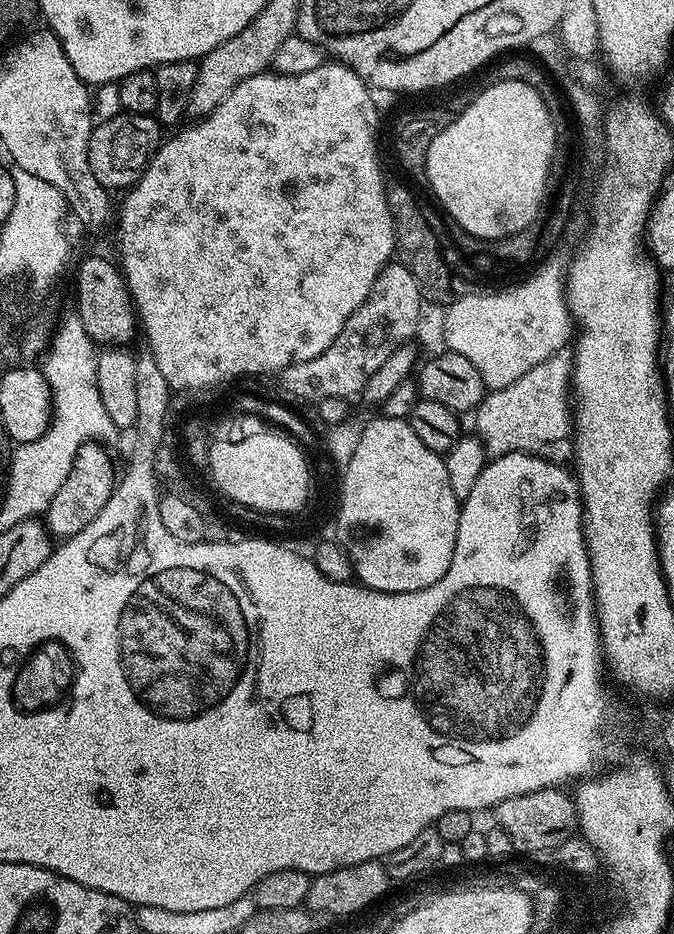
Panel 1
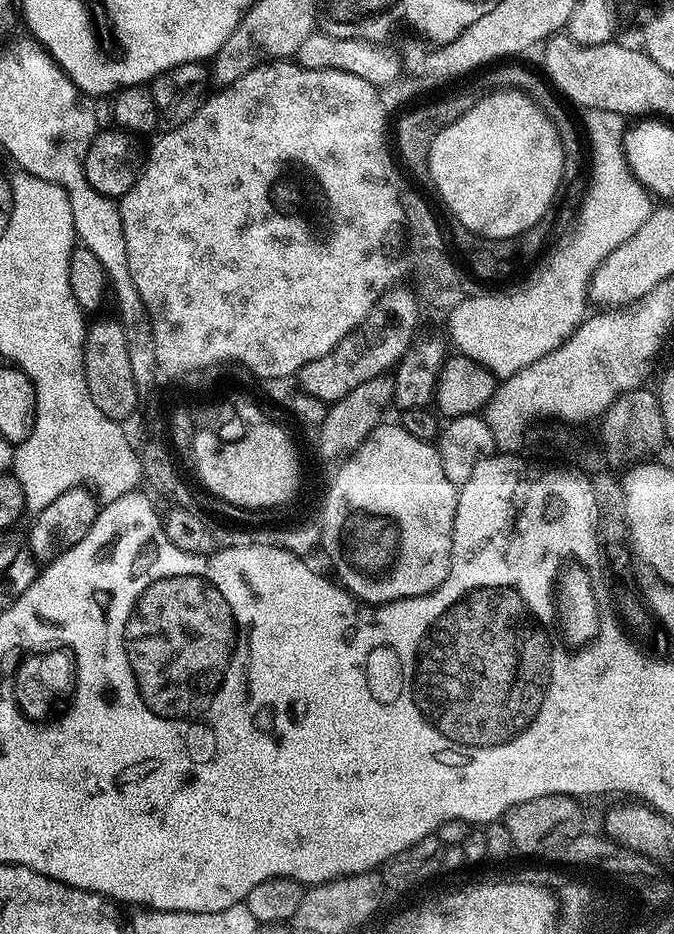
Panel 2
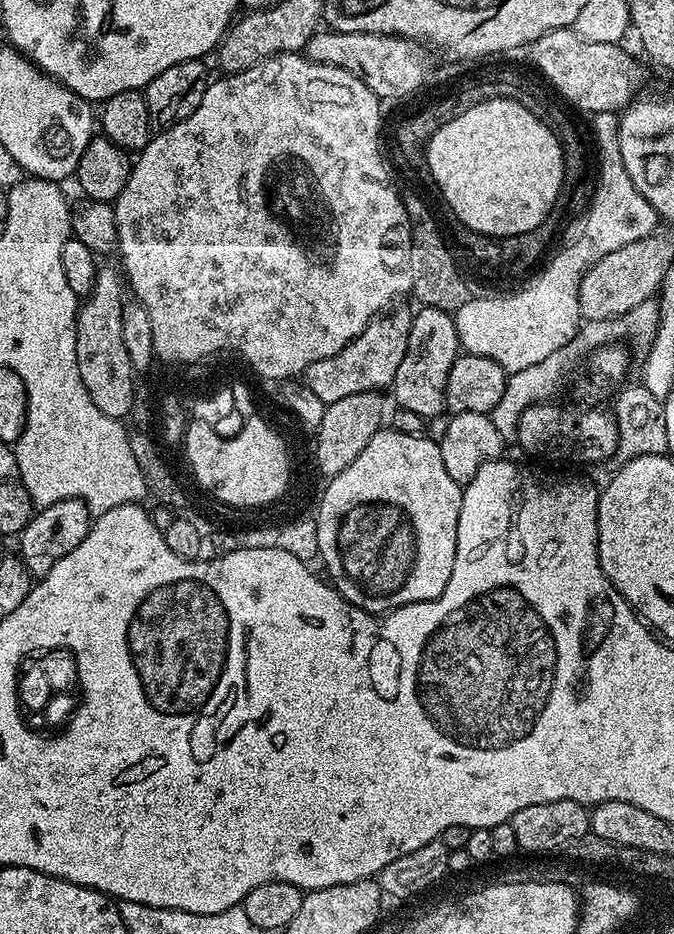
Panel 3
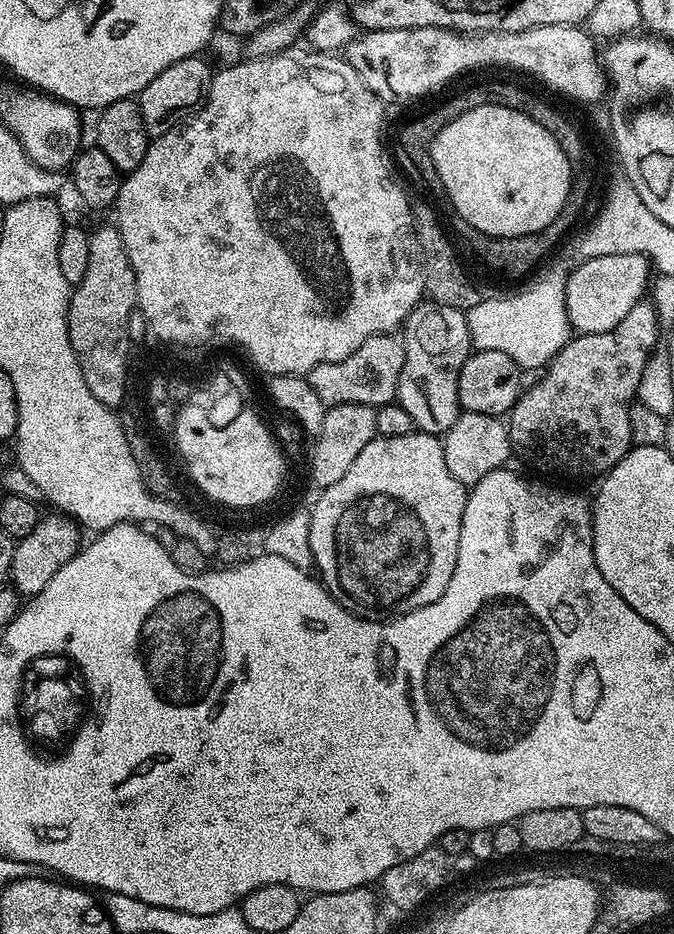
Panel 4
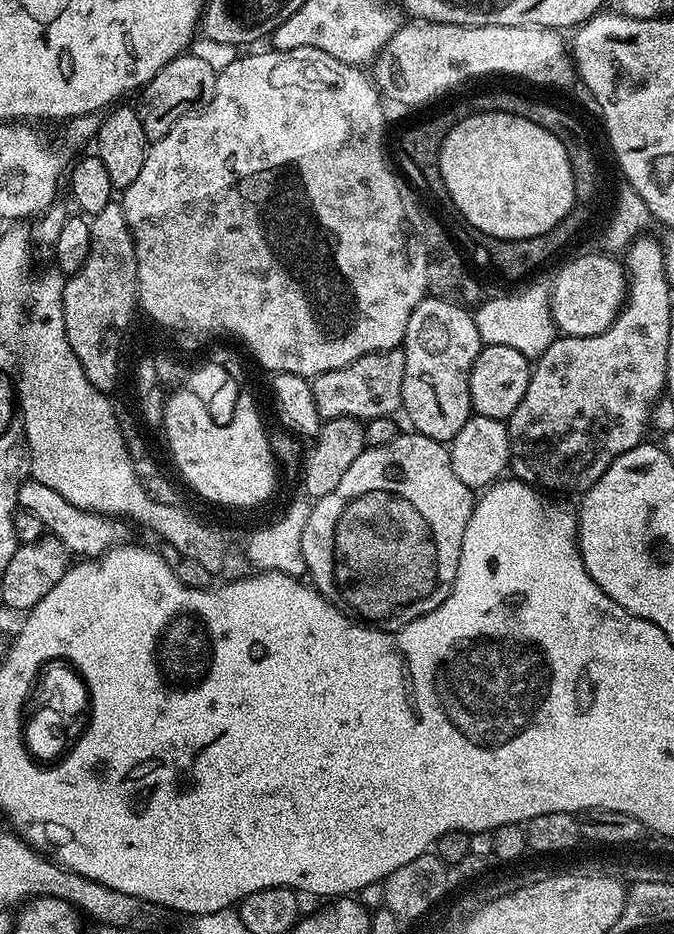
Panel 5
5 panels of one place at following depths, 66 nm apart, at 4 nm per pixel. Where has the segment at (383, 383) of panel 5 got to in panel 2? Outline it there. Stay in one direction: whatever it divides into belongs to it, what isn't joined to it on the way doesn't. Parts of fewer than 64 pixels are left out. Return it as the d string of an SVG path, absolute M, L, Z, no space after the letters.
M393 286L383 292L376 305L370 310L370 314L366 314L364 321L353 332L346 334L346 338L342 338L342 342L338 342L338 346L334 346L334 350L330 350L330 354L322 354L322 358L314 358L314 362L306 362L306 366L300 368L298 388L303 395L335 402L346 398L346 394L350 394L350 390L356 389L357 386L362 386L362 382L370 382L370 378L383 376L389 370L395 369L400 359L406 354L406 350L417 339L416 323L420 320L421 308L418 297L412 288L400 287Z

